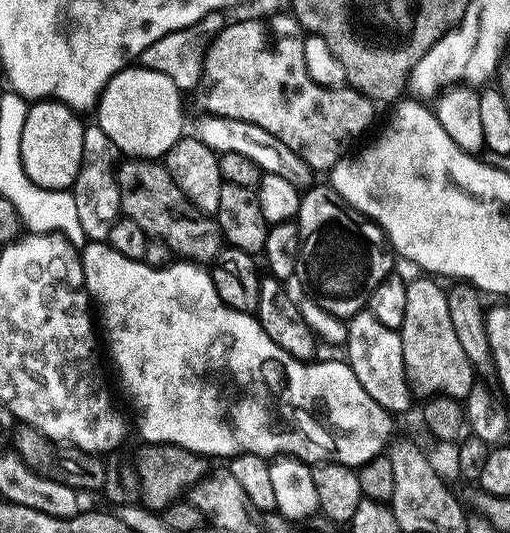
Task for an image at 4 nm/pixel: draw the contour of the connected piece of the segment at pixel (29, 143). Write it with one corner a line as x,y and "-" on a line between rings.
35,100
28,105
25,128
21,131
21,164
25,168
25,176
29,176
29,180
33,180
33,184
46,190
58,190
60,192
70,191
74,187
83,163
83,128
85,122
84,119
79,118
82,117
70,106
66,106
64,102

